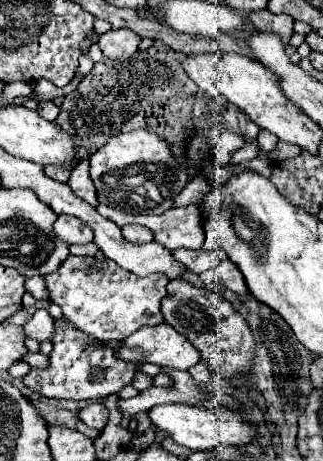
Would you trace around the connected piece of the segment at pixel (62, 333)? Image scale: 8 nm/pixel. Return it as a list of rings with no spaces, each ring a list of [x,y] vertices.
[[[55,321],[53,351],[49,355],[47,369],[31,369],[23,383],[35,393],[51,399],[73,399],[73,401],[97,401],[107,395],[119,393],[123,387],[133,383],[137,367],[133,363],[123,363],[115,359],[115,351],[103,343],[91,345],[89,337],[69,321]]]

